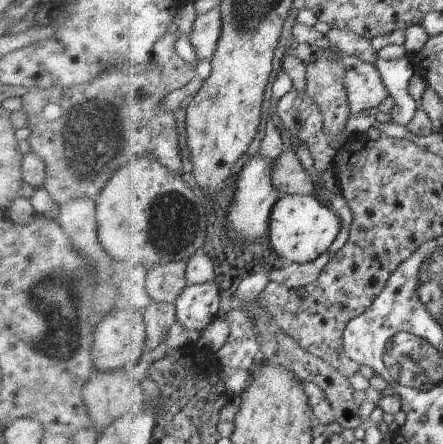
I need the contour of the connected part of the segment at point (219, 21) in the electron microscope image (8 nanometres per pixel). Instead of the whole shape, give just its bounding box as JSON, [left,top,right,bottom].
[191,8,223,62]

